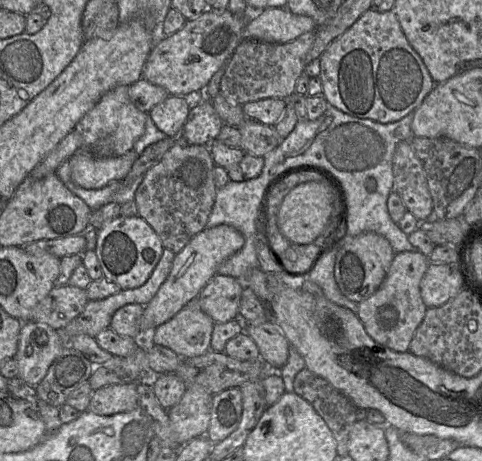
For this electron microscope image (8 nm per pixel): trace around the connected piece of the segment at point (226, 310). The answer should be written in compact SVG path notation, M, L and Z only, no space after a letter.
M216 274L195 301L215 323L240 319L239 306L244 286L237 278Z

